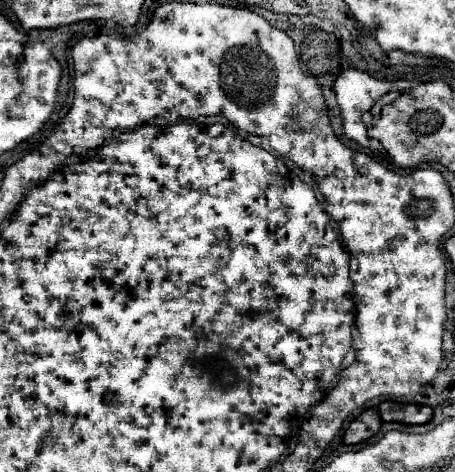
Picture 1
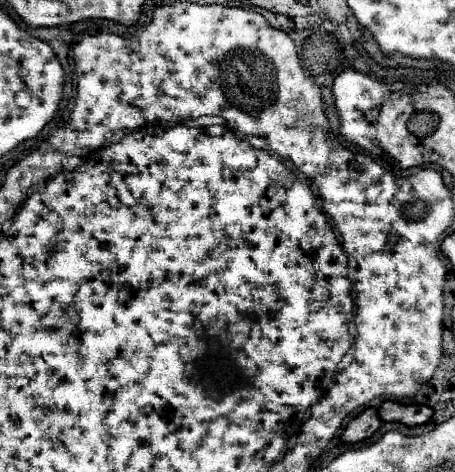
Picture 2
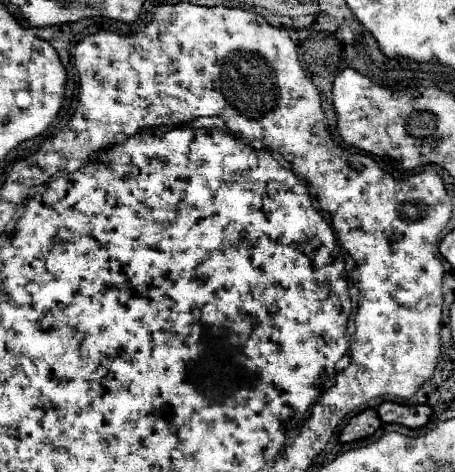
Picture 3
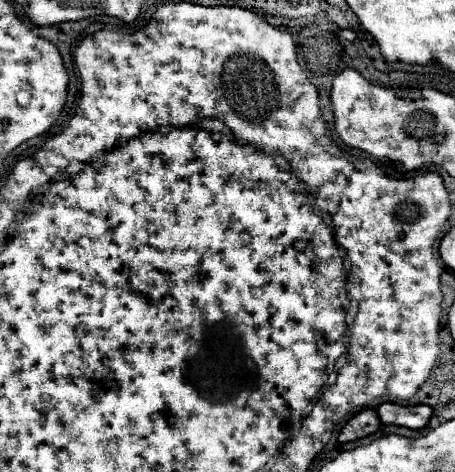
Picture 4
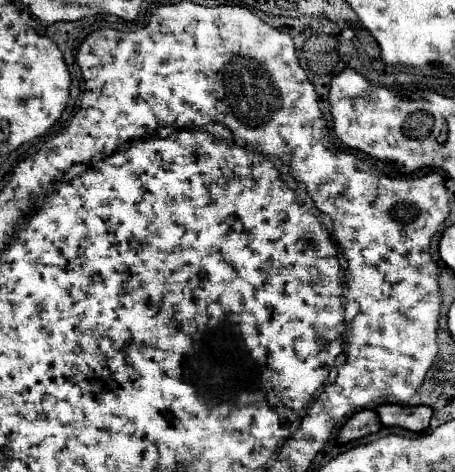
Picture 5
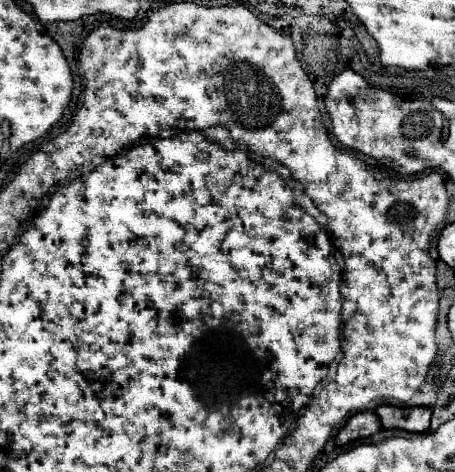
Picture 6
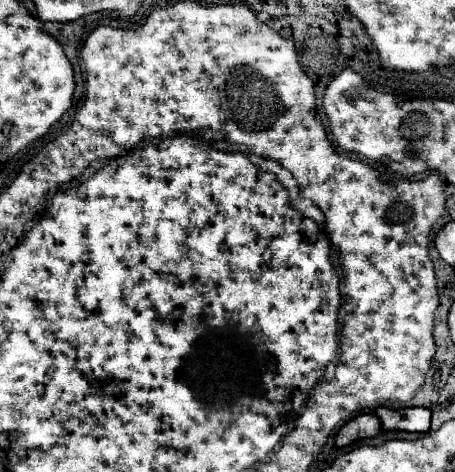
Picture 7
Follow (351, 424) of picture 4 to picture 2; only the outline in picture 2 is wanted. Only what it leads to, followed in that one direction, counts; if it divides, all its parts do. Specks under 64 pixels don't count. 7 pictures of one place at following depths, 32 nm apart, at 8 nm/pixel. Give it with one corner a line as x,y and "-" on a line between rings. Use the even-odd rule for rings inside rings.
366,408
362,414
354,416
348,426
344,428
342,432
342,442
360,442
360,440
366,440
370,438
378,428
380,428
382,420
378,416
378,410
376,408

